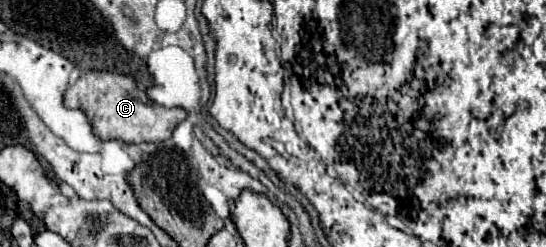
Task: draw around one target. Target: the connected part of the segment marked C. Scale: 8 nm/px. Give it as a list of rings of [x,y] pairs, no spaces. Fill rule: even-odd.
[[[109,71],[83,73],[65,93],[65,105],[79,107],[89,113],[95,133],[101,139],[121,139],[125,143],[161,143],[173,135],[173,129],[187,119],[187,111],[157,105],[141,91],[133,77]]]

